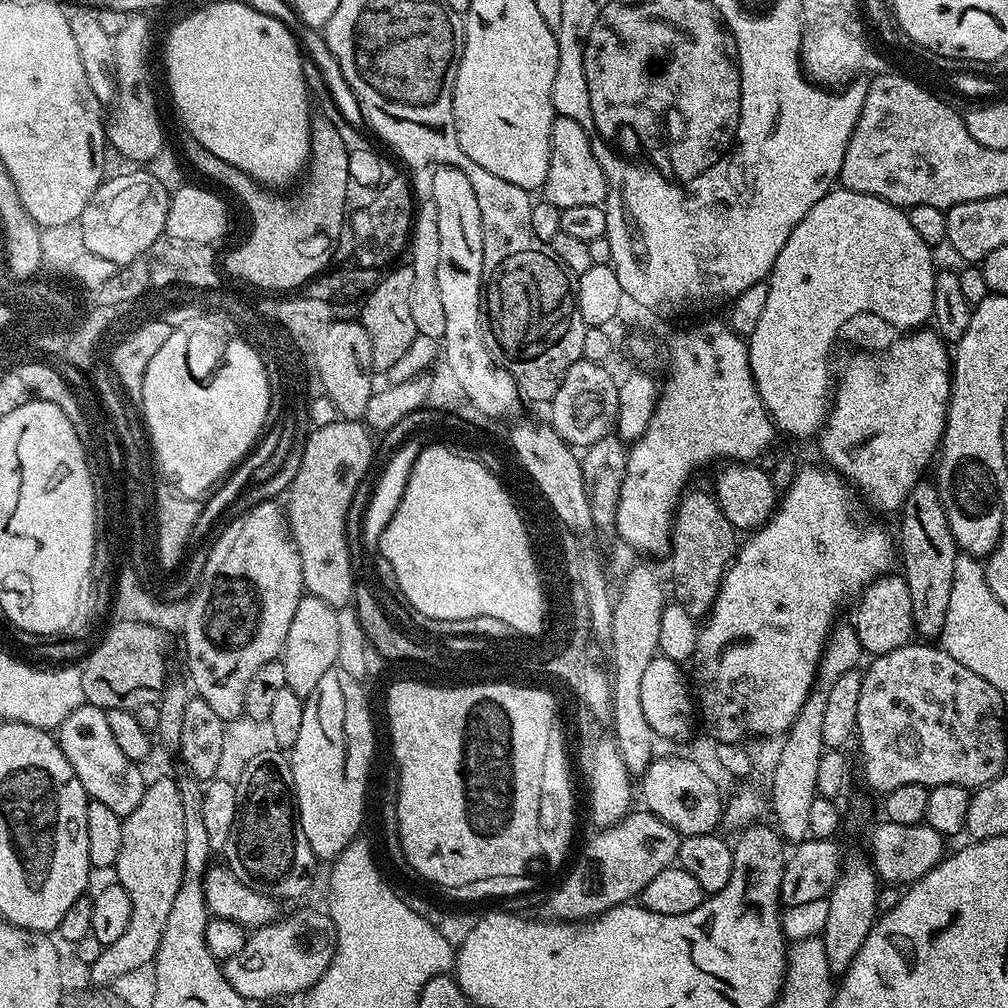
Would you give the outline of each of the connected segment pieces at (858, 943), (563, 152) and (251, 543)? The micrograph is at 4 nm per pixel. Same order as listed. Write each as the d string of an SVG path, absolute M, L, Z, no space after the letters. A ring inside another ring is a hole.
M867 855L843 857L840 865L840 876L836 885L832 887L826 899L829 902L822 939L826 946L826 958L833 973L842 974L850 966L850 962L862 948L866 934L870 932L878 919L876 895L878 891L878 877L872 861Z
M557 115L550 130L550 170L542 189L543 199L549 200L561 210L570 206L594 206L603 204L608 198L608 183L598 158L594 158L592 140L574 122L574 118Z
M275 499L262 500L249 512L241 512L224 528L224 533L207 549L208 557L200 575L200 583L195 585L192 601L188 609L183 609L184 652L188 655L188 676L191 687L196 687L195 695L206 701L214 714L226 722L244 716L246 686L250 678L266 662L277 659L286 642L290 621L298 602L306 589L302 578L302 562L292 540L292 533L286 527L286 512L276 505Z

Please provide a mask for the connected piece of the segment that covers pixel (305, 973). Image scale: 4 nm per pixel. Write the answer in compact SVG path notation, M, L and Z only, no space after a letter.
M300 908L293 916L285 915L272 924L264 924L255 929L245 939L242 950L234 958L223 961L224 976L238 990L238 994L246 1001L272 1000L275 996L292 996L295 992L307 993L320 981L322 974L330 966L336 953L336 927L327 911L316 908Z

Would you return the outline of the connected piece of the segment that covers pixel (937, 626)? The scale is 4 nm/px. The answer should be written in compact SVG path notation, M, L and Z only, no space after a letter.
M921 478L904 499L902 509L904 517L900 520L900 536L898 532L898 556L904 559L902 575L910 586L910 606L912 607L912 622L921 637L932 638L940 633L946 622L946 610L950 607L950 586L954 586L954 562L958 555L956 539L952 536L950 522L946 518L946 509L942 506L940 495L931 479Z

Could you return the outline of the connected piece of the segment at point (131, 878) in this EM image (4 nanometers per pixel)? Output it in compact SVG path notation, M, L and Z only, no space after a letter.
M164 776L145 787L142 802L134 806L129 816L123 817L122 842L118 850L118 862L114 869L115 883L126 890L130 898L130 926L118 942L104 946L101 957L90 967L93 985L112 986L123 976L139 967L151 965L156 959L156 951L162 942L162 930L178 886L184 873L184 843L186 830L182 830L182 794L175 779Z

